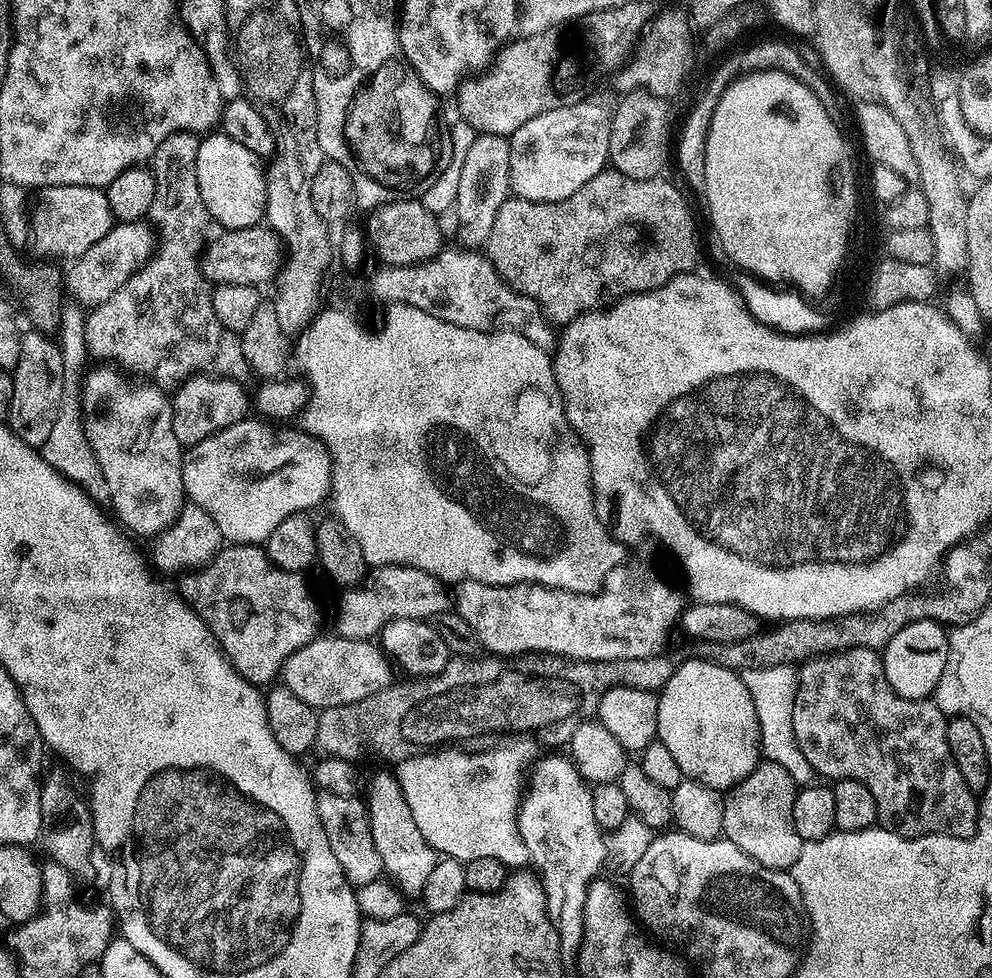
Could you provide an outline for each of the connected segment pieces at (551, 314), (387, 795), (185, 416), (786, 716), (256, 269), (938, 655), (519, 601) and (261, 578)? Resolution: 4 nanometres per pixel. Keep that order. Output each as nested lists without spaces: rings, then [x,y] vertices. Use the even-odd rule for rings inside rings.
[[[605,170],[594,174],[594,178],[590,178],[590,182],[586,182],[586,186],[574,190],[574,194],[570,194],[570,198],[562,198],[558,202],[510,198],[506,202],[502,202],[502,210],[498,210],[498,218],[494,218],[494,230],[490,230],[486,255],[498,270],[500,277],[514,290],[538,301],[545,316],[556,326],[570,323],[582,312],[595,312],[601,308],[607,308],[622,299],[623,296],[633,296],[639,292],[649,292],[655,288],[661,288],[672,277],[693,271],[697,267],[695,265],[696,255],[700,252],[699,246],[696,245],[696,224],[692,221],[688,200],[670,181],[664,179],[639,180],[638,178],[626,178],[626,174],[615,170]]]
[[[391,771],[376,772],[368,780],[368,817],[370,818],[370,834],[374,834],[374,850],[382,857],[384,872],[395,882],[405,897],[419,897],[426,886],[426,878],[430,870],[434,870],[438,854],[422,838],[422,830],[418,830],[418,822],[414,822],[414,814],[410,814],[410,806],[402,794],[402,786]]]
[[[195,374],[187,380],[181,380],[175,389],[176,396],[174,392],[171,397],[174,438],[178,438],[178,442],[189,449],[223,428],[245,419],[250,412],[250,396],[244,393],[244,386],[241,381],[231,380],[229,376]]]
[[[791,664],[782,666],[766,666],[758,670],[746,670],[742,679],[746,690],[750,690],[750,698],[754,700],[754,710],[760,727],[760,750],[764,760],[774,762],[790,774],[790,778],[798,786],[813,783],[814,773],[810,762],[806,762],[806,754],[798,750],[798,742],[794,738],[792,715],[794,714],[794,694],[796,693],[797,669]]]
[[[257,226],[255,228],[233,228],[224,230],[207,241],[198,265],[209,285],[251,284],[264,286],[264,283],[275,281],[276,273],[282,263],[282,246],[271,228]]]
[[[932,620],[910,622],[910,626],[898,630],[898,634],[890,638],[882,650],[882,659],[886,678],[898,695],[911,700],[927,700],[935,693],[942,670],[946,670],[950,651],[948,638],[945,625],[935,624]]]
[[[625,562],[619,564],[604,579],[604,586],[595,594],[585,594],[582,592],[567,592],[561,588],[545,588],[543,584],[483,584],[473,580],[461,580],[454,588],[454,612],[465,620],[467,626],[470,626],[472,634],[476,636],[479,643],[489,648],[488,652],[495,654],[500,658],[509,658],[508,656],[520,656],[523,652],[536,652],[535,654],[547,654],[557,658],[570,660],[621,660],[622,658],[646,658],[654,656],[657,652],[665,651],[668,640],[668,627],[674,625],[681,617],[681,612],[686,607],[686,600],[683,600],[670,585],[664,580],[659,580],[650,569],[644,564],[631,564]]]
[[[232,544],[217,552],[215,558],[207,564],[181,575],[180,578],[178,592],[184,603],[203,618],[204,624],[220,644],[224,659],[230,661],[232,669],[250,684],[271,685],[281,675],[286,658],[290,658],[290,654],[306,646],[318,635],[316,604],[308,593],[305,577],[298,572],[287,572],[274,567],[263,547],[254,544]]]

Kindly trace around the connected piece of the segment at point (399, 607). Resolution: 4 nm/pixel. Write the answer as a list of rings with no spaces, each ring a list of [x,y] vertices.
[[[381,564],[373,567],[359,584],[341,592],[344,593],[336,608],[334,632],[335,635],[350,640],[371,641],[379,637],[383,628],[392,620],[428,622],[450,608],[450,592],[441,581],[426,574],[426,570],[405,564]]]

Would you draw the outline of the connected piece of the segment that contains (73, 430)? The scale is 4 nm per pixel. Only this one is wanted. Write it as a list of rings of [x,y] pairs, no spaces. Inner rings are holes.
[[[68,302],[61,307],[58,343],[62,354],[64,392],[62,402],[59,404],[58,417],[55,418],[54,427],[50,430],[50,436],[43,443],[40,453],[44,461],[62,478],[80,487],[92,500],[102,502],[108,497],[108,488],[105,486],[97,459],[93,456],[93,450],[85,438],[84,426],[80,420],[80,401],[77,392],[88,366],[86,360],[90,358],[88,344],[85,342],[86,320],[87,313],[81,305]]]

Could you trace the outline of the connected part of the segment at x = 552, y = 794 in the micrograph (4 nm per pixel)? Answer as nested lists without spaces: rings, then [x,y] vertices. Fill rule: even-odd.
[[[548,756],[537,762],[532,777],[529,780],[527,777],[526,791],[519,801],[516,824],[528,851],[528,860],[533,864],[531,867],[543,888],[548,917],[560,943],[560,959],[565,962],[575,961],[582,942],[583,908],[586,906],[588,887],[601,875],[600,867],[603,866],[604,860],[606,864],[606,836],[600,831],[598,822],[594,822],[592,788],[580,777],[580,772],[571,759]]]

